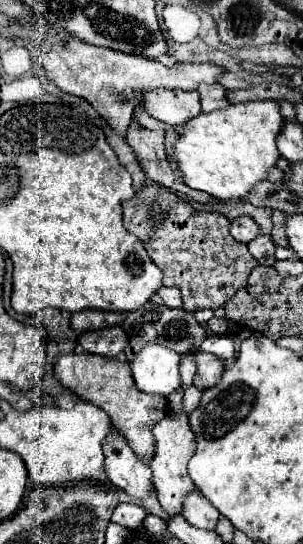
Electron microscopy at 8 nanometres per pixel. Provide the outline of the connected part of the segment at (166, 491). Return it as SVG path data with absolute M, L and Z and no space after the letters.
M173 413L173 415L167 415L163 421L159 421L153 427L153 435L155 435L157 449L155 449L155 457L151 459L149 467L153 469L157 497L159 497L159 503L165 513L179 515L183 509L183 499L187 495L191 495L191 491L197 491L195 483L191 481L191 477L187 473L187 463L189 463L191 455L195 455L195 433L189 427L187 413Z

